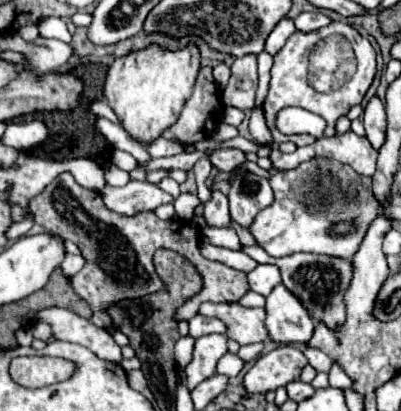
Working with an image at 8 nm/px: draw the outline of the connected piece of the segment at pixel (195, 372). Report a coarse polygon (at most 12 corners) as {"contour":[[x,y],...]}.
{"contour":[[224,334],[196,340],[194,358],[186,366],[192,392],[210,378],[228,352]]}

